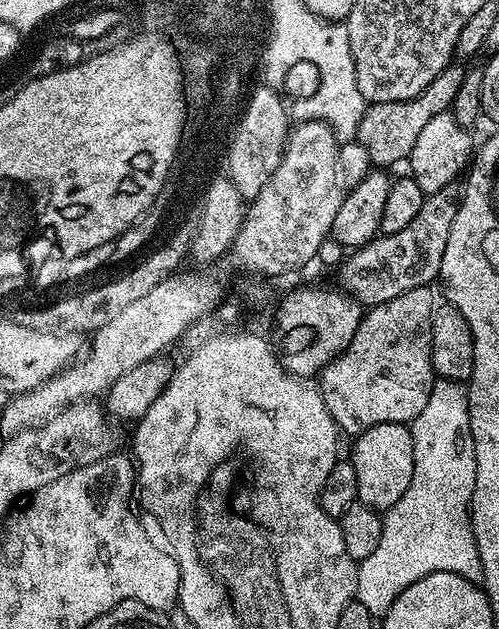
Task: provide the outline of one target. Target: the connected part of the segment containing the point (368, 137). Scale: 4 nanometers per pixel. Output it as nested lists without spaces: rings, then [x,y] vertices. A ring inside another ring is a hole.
[[[451,62],[435,80],[428,82],[428,86],[424,86],[424,90],[420,90],[420,94],[416,98],[397,100],[396,102],[380,102],[367,107],[364,118],[358,127],[356,139],[364,146],[364,150],[368,150],[371,165],[386,170],[389,169],[389,164],[398,164],[401,160],[403,163],[409,157],[416,138],[423,132],[423,127],[436,114],[447,111],[453,105],[456,90],[460,90],[460,82],[464,82],[466,73],[466,68],[458,64],[461,63]]]

